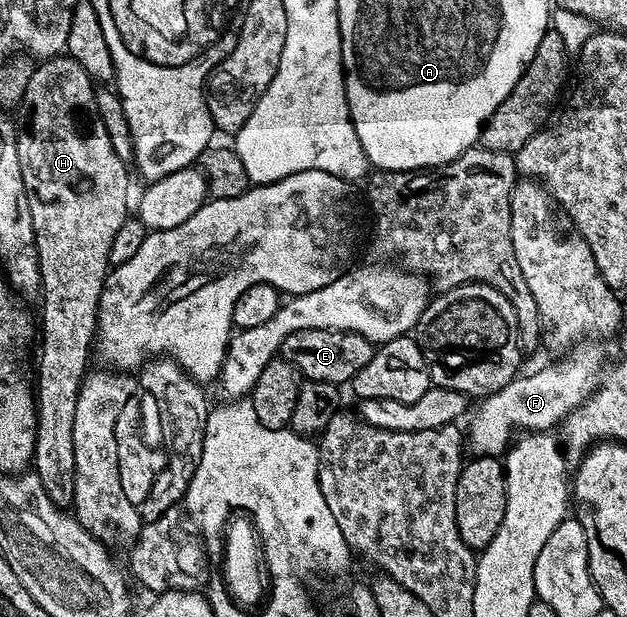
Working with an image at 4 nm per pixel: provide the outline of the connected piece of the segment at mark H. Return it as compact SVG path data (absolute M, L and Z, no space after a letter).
M61 55L54 56L50 59L41 60L30 72L28 89L25 90L23 106L30 110L30 119L26 127L19 128L17 137L17 157L20 160L20 173L24 181L24 189L28 197L28 205L32 213L32 229L36 233L36 253L38 254L38 264L40 265L40 277L42 286L40 296L42 295L42 352L38 355L38 387L36 383L36 414L38 420L34 426L34 457L32 460L33 474L40 477L40 485L44 485L44 493L52 497L56 506L66 509L73 504L74 494L76 493L76 448L72 445L72 424L76 421L76 397L82 388L82 381L88 374L86 366L92 359L92 348L96 343L96 334L98 332L98 305L100 303L100 293L106 284L106 277L111 270L109 253L112 249L112 241L116 238L116 233L124 225L128 218L126 206L130 203L130 175L128 164L120 161L112 143L108 138L107 130L104 129L102 122L95 120L90 133L82 133L74 119L74 115L84 107L90 107L93 102L94 83L90 75L84 72L80 63L74 58Z

